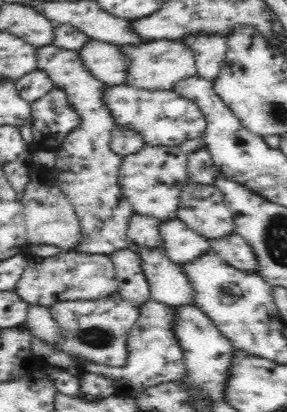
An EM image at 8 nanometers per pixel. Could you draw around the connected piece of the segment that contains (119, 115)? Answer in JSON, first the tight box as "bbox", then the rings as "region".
{"bbox":[102,85,206,147],"region":[[[105,85],[102,98],[114,125],[120,129],[130,129],[141,135],[145,146],[174,147],[189,139],[200,139],[205,133],[206,122],[198,107],[192,100],[172,91],[148,91],[122,85]]]}

